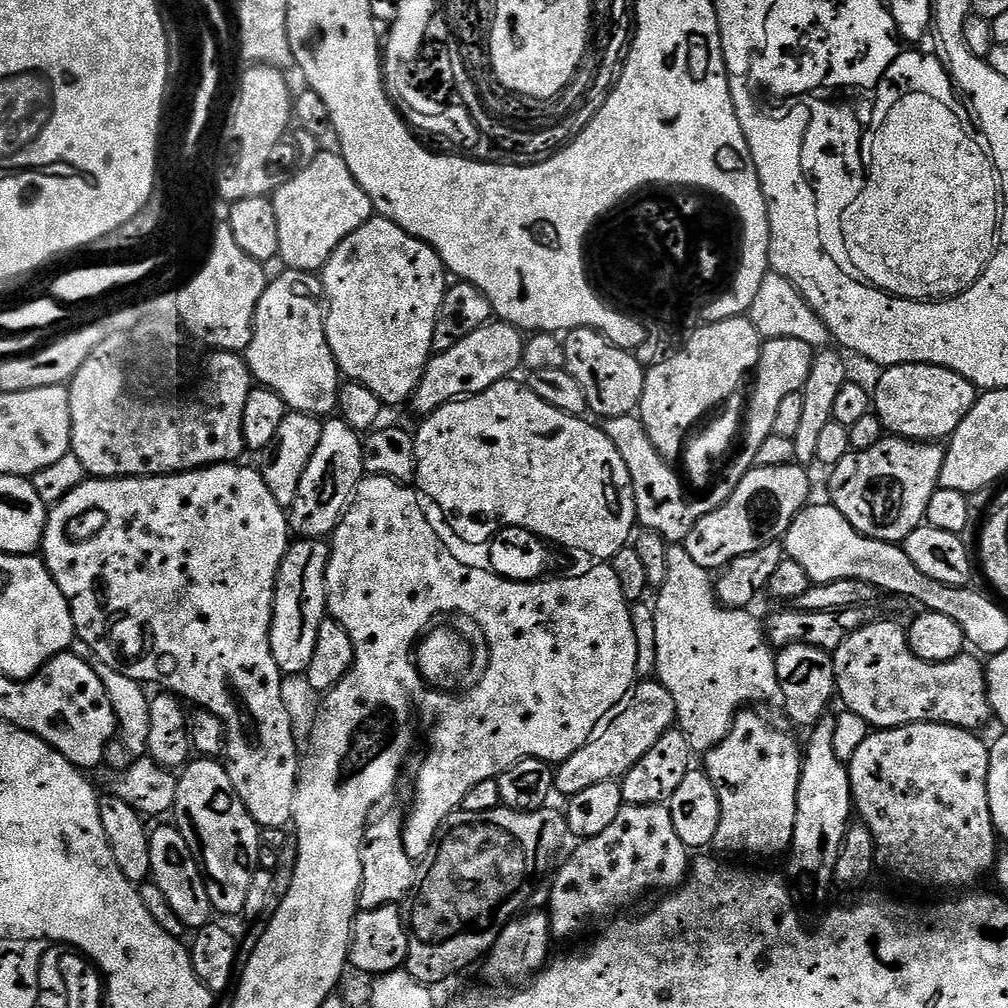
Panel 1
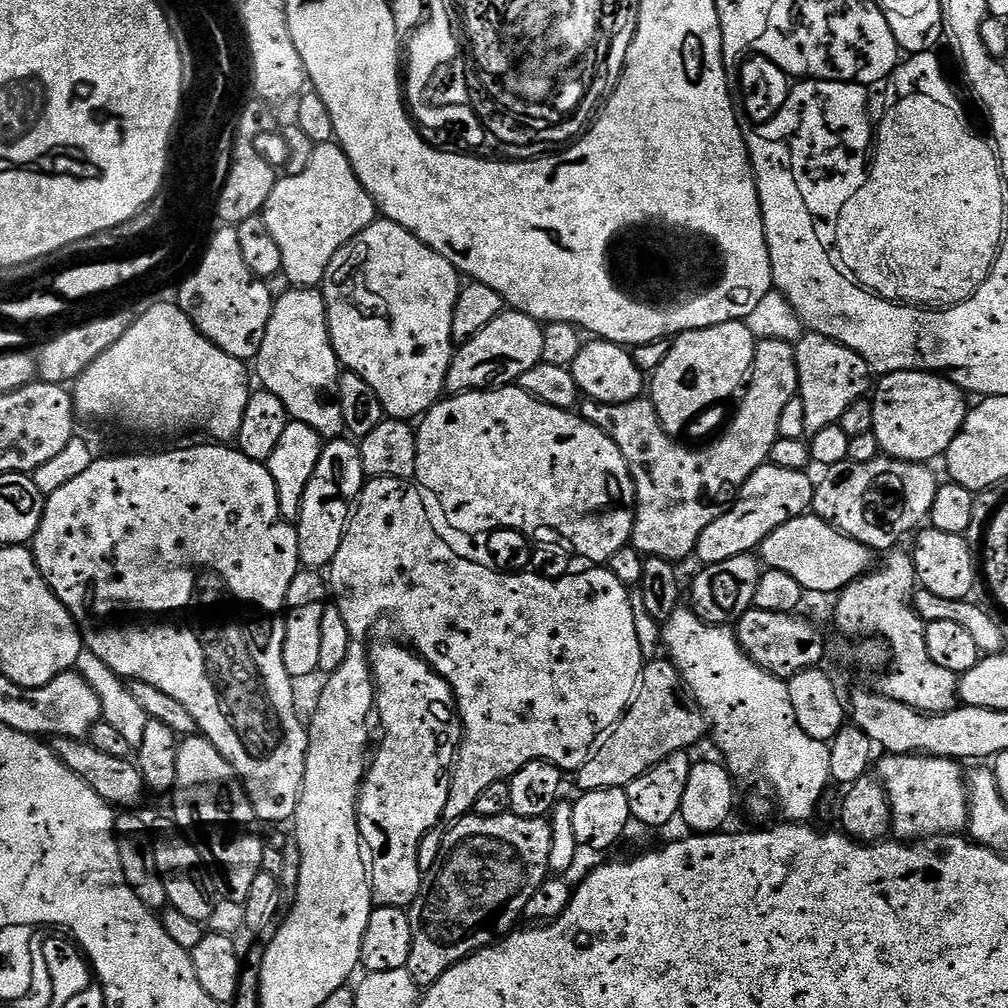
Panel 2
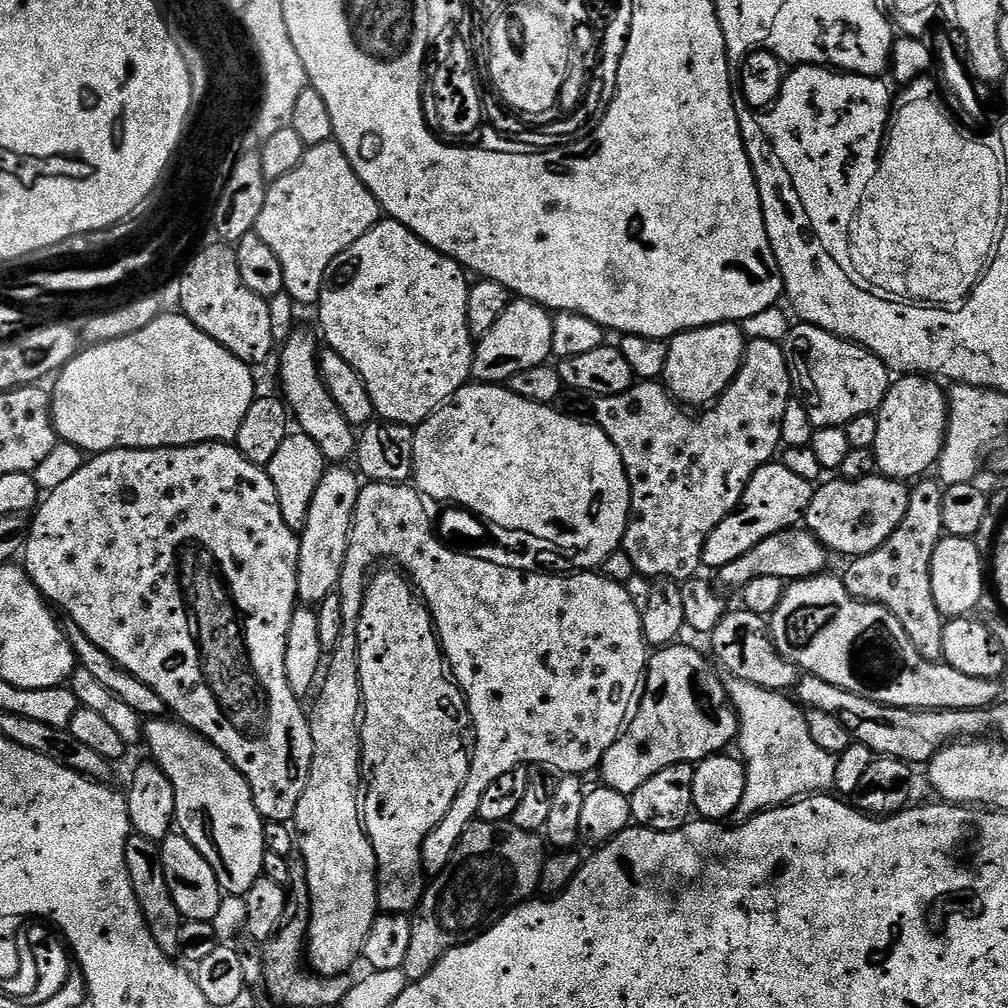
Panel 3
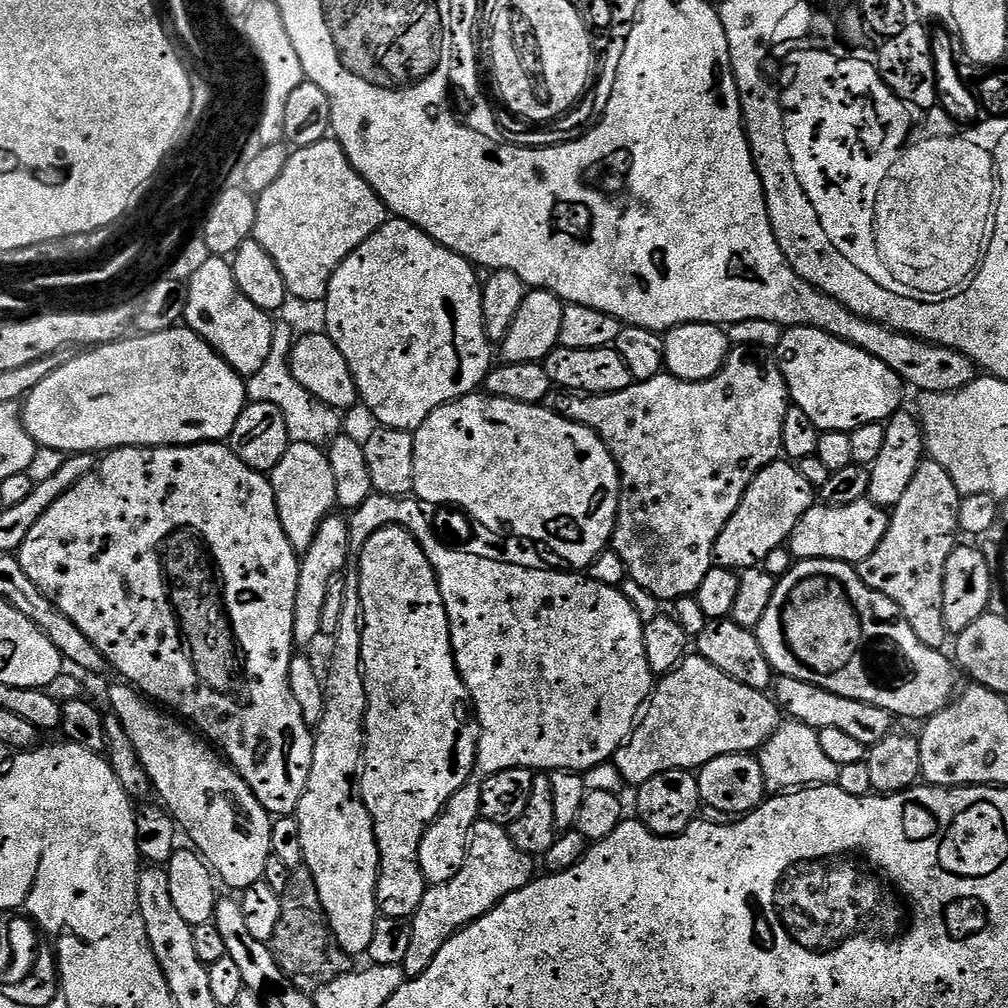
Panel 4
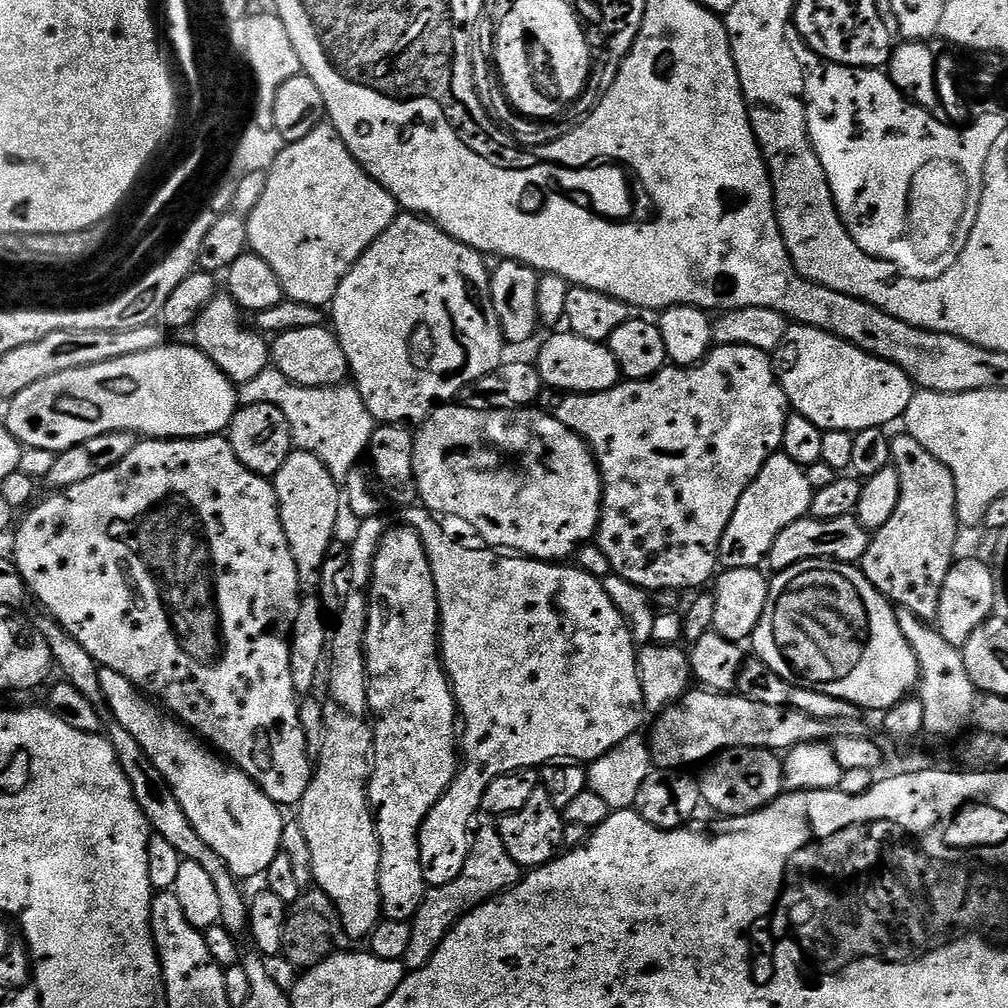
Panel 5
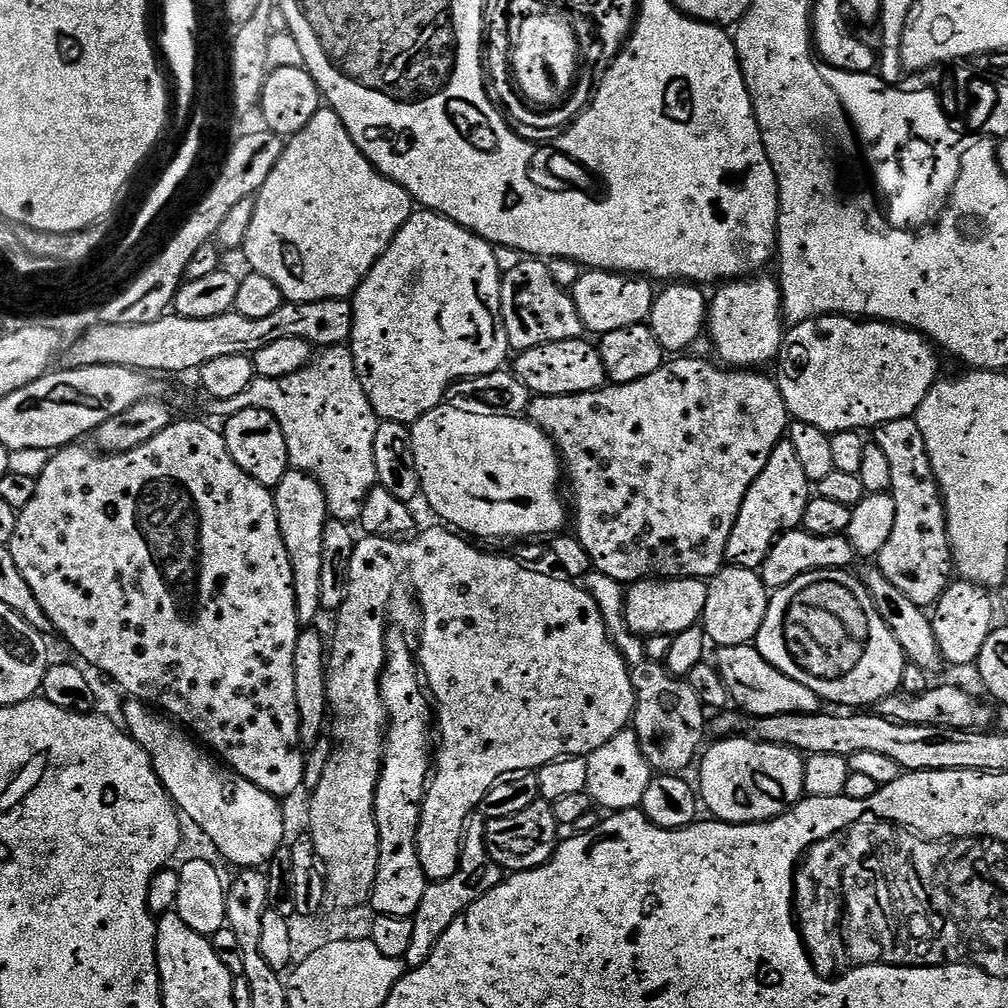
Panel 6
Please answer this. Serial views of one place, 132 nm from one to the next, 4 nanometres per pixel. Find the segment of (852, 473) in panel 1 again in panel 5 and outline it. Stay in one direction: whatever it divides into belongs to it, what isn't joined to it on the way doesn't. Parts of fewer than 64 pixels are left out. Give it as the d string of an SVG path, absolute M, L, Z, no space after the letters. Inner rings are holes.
M855 515L833 520L805 518L786 526L786 530L774 538L774 546L768 552L766 564L776 574L807 560L838 560L842 564L856 564L866 554L869 539L869 529L862 527Z

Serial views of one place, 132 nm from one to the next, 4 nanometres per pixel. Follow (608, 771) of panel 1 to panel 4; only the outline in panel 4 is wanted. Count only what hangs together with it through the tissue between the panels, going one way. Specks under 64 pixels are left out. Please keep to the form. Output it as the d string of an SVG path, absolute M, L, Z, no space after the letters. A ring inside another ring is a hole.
M689 654L673 672L661 675L655 681L652 695L632 735L615 754L614 765L625 785L639 786L650 782L650 778L666 770L699 770L714 758L730 754L755 753L779 730L781 723L781 709L768 692L759 692L750 686L742 686L742 682L734 682L730 674L722 674L718 666L710 666L706 658L698 654Z

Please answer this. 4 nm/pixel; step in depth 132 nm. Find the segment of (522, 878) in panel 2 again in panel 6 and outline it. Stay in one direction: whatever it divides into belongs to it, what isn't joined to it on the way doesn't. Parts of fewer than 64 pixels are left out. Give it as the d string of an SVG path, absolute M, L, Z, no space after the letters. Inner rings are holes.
M472 818L468 827L464 829L464 838L460 845L460 862L455 865L452 873L445 880L429 883L426 894L422 894L422 902L418 906L416 915L411 917L414 922L414 938L410 941L410 950L406 957L409 969L420 968L432 957L434 946L450 930L450 922L454 922L465 912L471 904L478 902L494 886L498 886L502 879L502 870L498 862L488 849L486 824L483 819Z

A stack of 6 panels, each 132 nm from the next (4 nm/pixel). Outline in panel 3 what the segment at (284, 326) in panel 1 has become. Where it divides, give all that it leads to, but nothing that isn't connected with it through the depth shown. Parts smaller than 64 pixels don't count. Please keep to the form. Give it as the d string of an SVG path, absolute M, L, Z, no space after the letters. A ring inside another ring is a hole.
M293 331L283 341L280 352L280 388L282 399L288 405L291 415L298 423L299 431L314 438L314 446L322 450L325 461L333 465L343 465L356 455L357 429L338 410L334 398L326 390L323 378L320 377L320 361L316 340L308 332Z

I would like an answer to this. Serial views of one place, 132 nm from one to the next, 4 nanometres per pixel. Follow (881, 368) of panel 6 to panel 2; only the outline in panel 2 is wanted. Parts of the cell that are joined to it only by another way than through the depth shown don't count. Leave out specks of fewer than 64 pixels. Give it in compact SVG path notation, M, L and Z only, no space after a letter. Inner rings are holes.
M811 330L805 331L794 347L800 383L798 398L806 409L804 435L810 438L818 434L818 430L826 430L826 426L840 423L847 408L869 395L874 384L874 373L863 358L854 354L854 350Z

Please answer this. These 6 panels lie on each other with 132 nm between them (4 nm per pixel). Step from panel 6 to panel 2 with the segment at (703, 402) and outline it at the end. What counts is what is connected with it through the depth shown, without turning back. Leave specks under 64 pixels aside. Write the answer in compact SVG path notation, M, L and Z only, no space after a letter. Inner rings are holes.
M757 340L750 379L739 397L741 400L736 408L736 417L728 432L722 433L713 444L706 445L704 449L687 448L686 445L679 444L679 439L669 436L651 399L641 398L621 404L603 404L597 400L585 399L579 405L578 415L602 430L606 438L610 438L610 442L614 442L614 446L622 450L622 458L626 458L626 466L636 487L636 520L632 523L631 547L637 548L645 558L657 556L663 560L681 562L687 556L691 557L698 546L702 530L706 530L710 522L719 518L735 502L744 489L744 483L764 464L769 463L770 450L774 442L780 439L778 418L782 415L786 402L797 399L799 390L795 347L777 340Z

